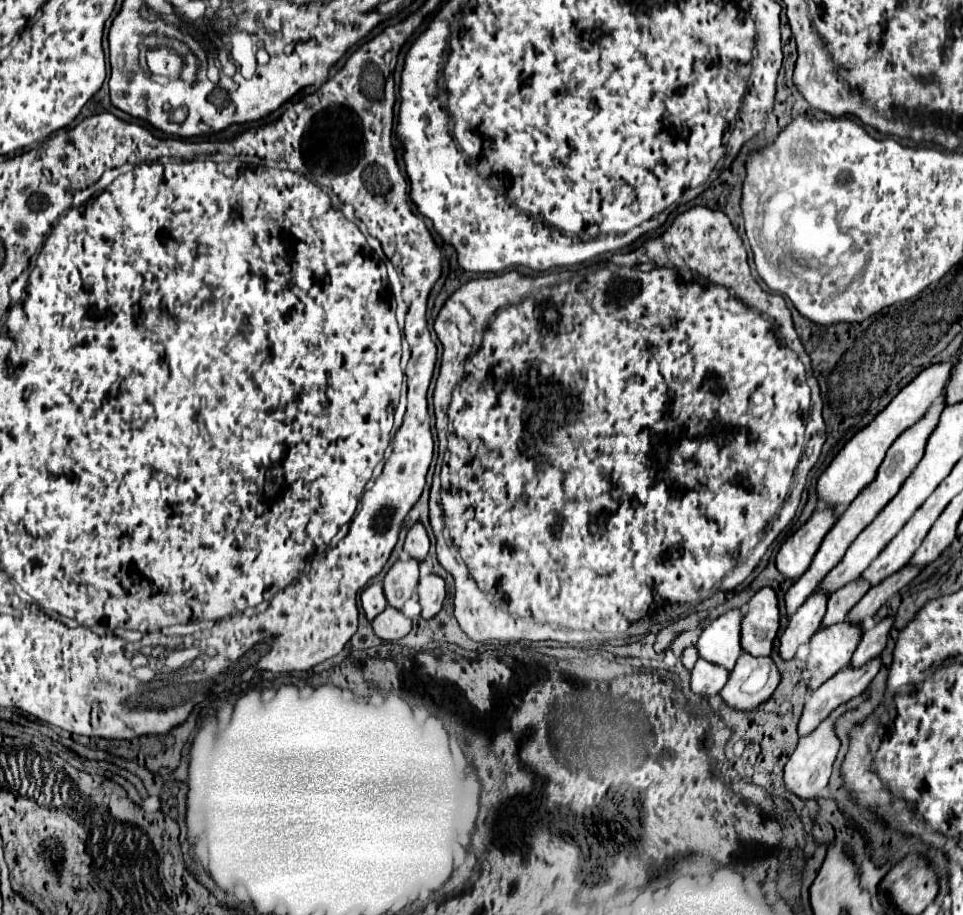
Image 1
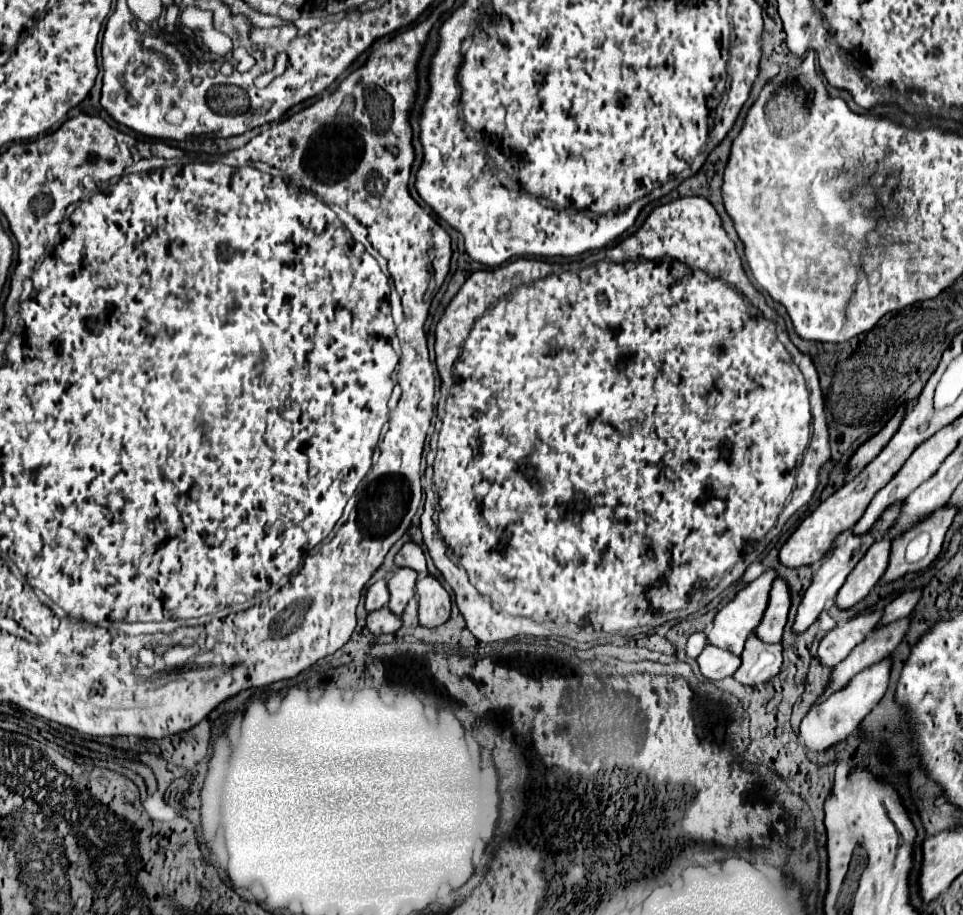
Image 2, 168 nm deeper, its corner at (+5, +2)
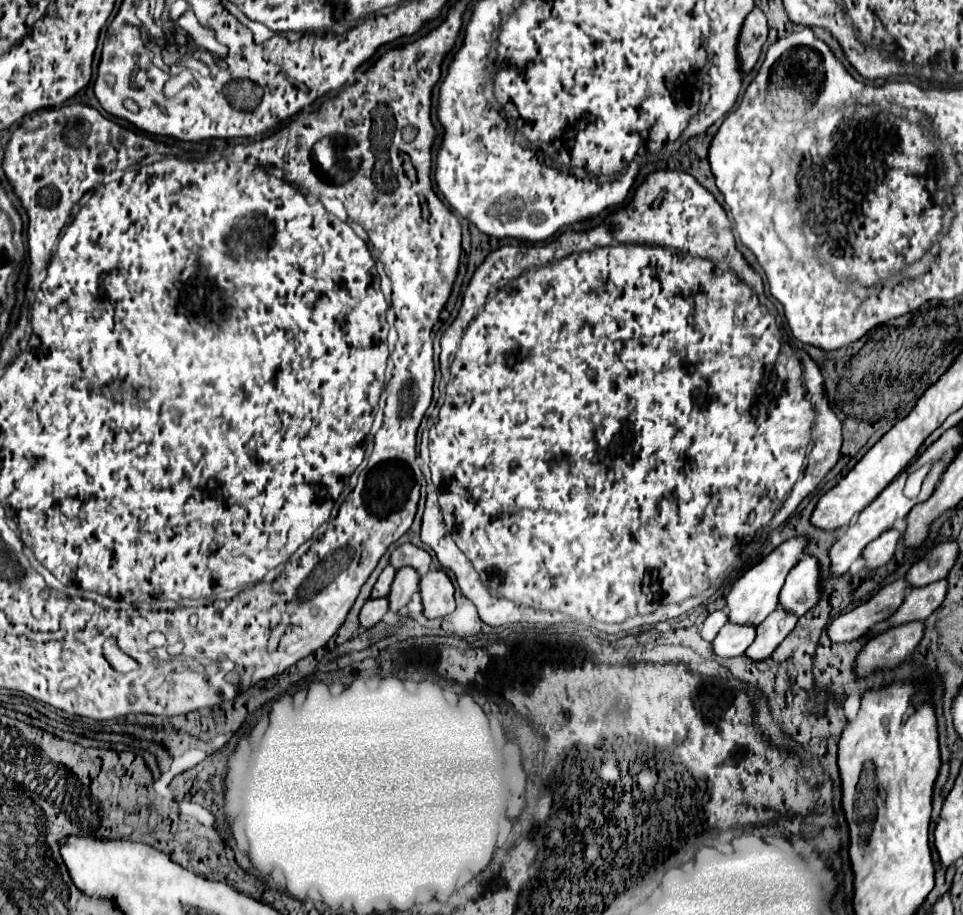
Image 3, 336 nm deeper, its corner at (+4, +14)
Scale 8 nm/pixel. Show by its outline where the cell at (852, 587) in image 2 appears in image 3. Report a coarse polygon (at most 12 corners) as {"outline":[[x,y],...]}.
{"outline":[[890,529],[866,545],[866,569],[878,569],[894,557],[900,531]]}

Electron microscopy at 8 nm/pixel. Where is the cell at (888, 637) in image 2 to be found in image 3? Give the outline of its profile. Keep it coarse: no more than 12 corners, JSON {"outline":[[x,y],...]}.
{"outline":[[946,581],[910,589],[900,609],[870,627],[866,639],[924,621],[944,601]]}

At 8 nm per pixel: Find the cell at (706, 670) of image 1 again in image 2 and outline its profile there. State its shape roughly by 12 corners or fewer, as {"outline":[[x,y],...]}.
{"outline":[[707,645],[697,657],[707,679],[731,677],[741,659]]}

